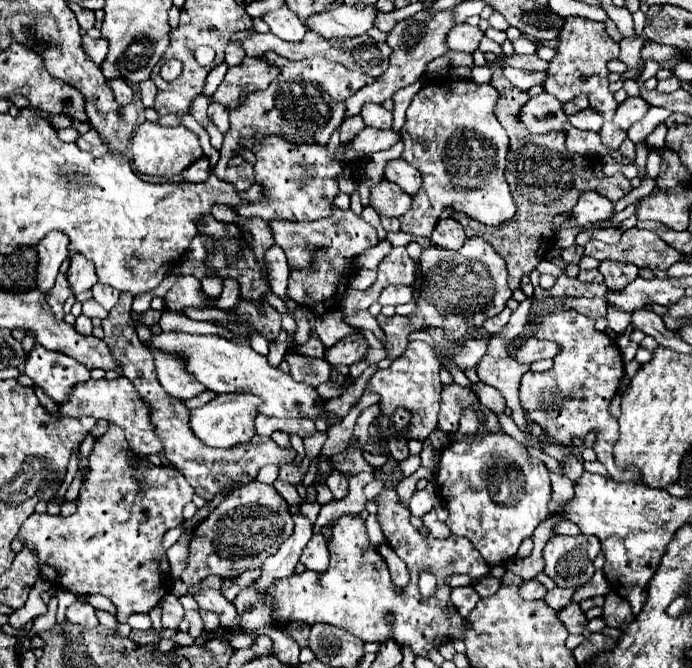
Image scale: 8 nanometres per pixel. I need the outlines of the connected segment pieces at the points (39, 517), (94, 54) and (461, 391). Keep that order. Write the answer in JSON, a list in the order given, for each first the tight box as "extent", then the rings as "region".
[{"extent":[20,426,194,622],"region":[[[110,426],[108,432],[100,436],[94,444],[90,468],[84,476],[80,498],[76,502],[76,512],[68,518],[34,512],[22,524],[20,536],[24,536],[26,548],[30,548],[38,556],[40,576],[44,576],[62,590],[74,592],[76,596],[102,594],[110,598],[112,604],[116,606],[118,622],[126,622],[130,614],[136,612],[148,614],[170,592],[168,590],[170,566],[166,562],[166,550],[162,548],[162,536],[170,528],[176,528],[184,522],[182,510],[188,502],[192,502],[194,488],[186,482],[182,474],[176,476],[171,474],[166,465],[158,467],[144,462],[140,464],[140,468],[128,468],[128,456],[120,456],[120,452],[116,452],[120,444],[126,446],[124,432],[116,426]]]},{"extent":[82,36,108,64],"region":[[[84,36],[82,38],[82,46],[84,50],[88,52],[88,56],[96,62],[96,64],[102,64],[104,62],[104,56],[108,54],[108,42],[104,38],[90,38],[90,36]]]},{"extent":[438,384,478,434],"region":[[[448,384],[442,388],[442,402],[440,402],[440,416],[438,416],[438,430],[452,434],[458,430],[460,416],[464,408],[476,406],[478,396],[470,388],[462,388],[458,384]]]}]

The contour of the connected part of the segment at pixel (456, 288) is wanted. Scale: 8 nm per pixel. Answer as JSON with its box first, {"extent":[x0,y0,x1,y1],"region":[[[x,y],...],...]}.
{"extent":[378,238,512,360],"region":[[[468,238],[464,246],[458,252],[440,250],[436,246],[430,246],[422,250],[420,256],[420,272],[422,272],[422,284],[430,286],[424,288],[416,300],[416,312],[408,318],[404,316],[378,316],[378,324],[386,334],[384,348],[388,352],[390,360],[396,360],[408,344],[408,334],[426,326],[438,326],[448,332],[454,340],[462,340],[474,330],[482,328],[482,322],[486,318],[492,318],[502,312],[508,298],[512,296],[512,290],[506,284],[506,264],[498,256],[498,252],[484,242],[482,238]]]}

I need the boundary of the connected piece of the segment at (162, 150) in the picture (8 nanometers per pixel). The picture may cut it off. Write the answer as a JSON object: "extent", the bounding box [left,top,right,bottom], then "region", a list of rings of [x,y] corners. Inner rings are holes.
{"extent":[132,122,204,178],"region":[[[142,122],[132,138],[132,160],[134,166],[140,174],[148,176],[162,176],[162,178],[172,178],[186,170],[190,164],[200,160],[204,156],[198,136],[190,132],[186,126],[176,126],[176,128],[166,128],[160,124],[152,122]]]}

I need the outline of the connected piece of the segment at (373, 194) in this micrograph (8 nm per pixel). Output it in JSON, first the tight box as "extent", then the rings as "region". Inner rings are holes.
{"extent":[370,178,412,218],"region":[[[384,178],[370,190],[370,206],[380,216],[398,218],[410,210],[410,202],[412,202],[410,194],[402,192],[400,186],[396,186]]]}

